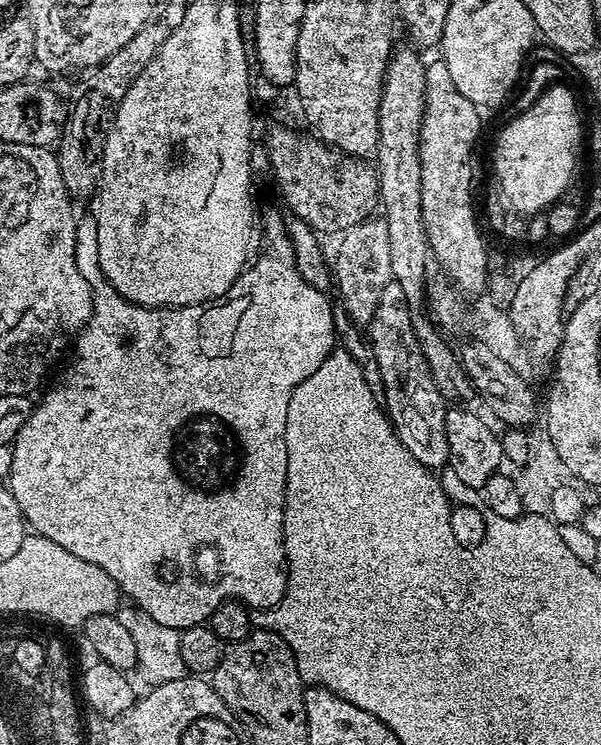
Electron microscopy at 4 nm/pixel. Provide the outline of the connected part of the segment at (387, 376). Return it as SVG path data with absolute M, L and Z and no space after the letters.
M396 280L386 282L382 298L378 298L378 310L374 310L372 323L366 332L372 339L372 356L384 383L382 404L388 413L388 421L396 436L429 470L440 470L448 464L448 443L446 442L446 400L436 389L428 364L420 349L416 331L410 318L406 294Z

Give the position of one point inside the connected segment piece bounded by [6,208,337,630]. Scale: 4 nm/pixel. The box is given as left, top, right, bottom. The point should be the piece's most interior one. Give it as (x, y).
(160, 455)

